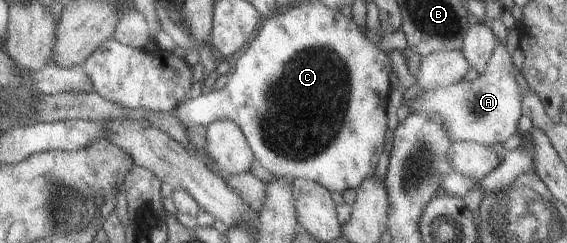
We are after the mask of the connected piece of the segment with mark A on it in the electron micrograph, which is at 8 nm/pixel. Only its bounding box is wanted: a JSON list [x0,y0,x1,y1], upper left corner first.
[410,40,525,146]

